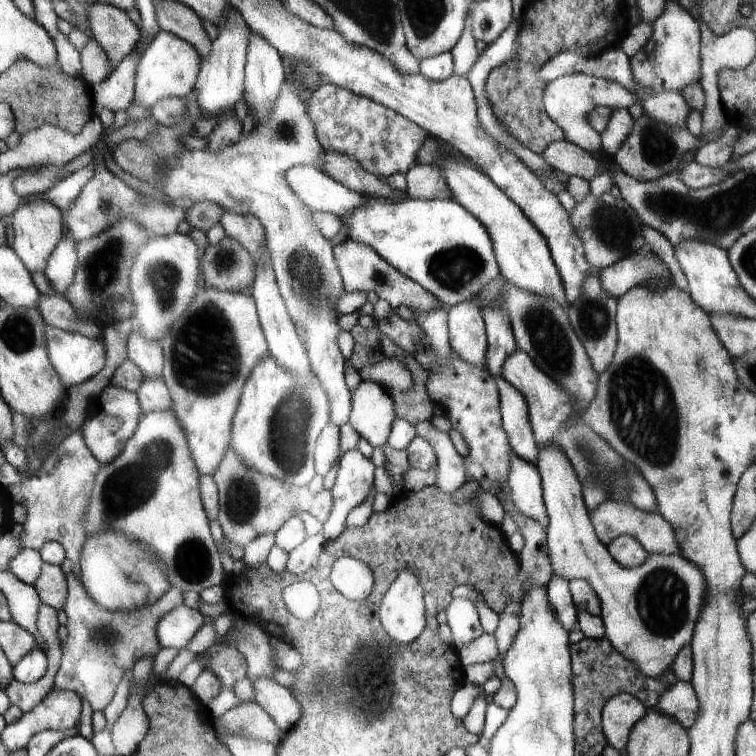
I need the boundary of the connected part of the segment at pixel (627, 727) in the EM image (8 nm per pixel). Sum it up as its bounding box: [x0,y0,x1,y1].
[602,693,647,755]

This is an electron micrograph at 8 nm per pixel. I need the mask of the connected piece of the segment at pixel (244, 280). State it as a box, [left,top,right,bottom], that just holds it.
[201,237,257,291]

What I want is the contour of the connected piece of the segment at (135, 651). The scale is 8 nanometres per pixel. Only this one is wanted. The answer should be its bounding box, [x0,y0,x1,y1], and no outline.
[55,572,183,713]

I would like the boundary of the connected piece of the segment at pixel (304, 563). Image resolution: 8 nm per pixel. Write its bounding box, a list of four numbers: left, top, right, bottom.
[285,533,327,577]

